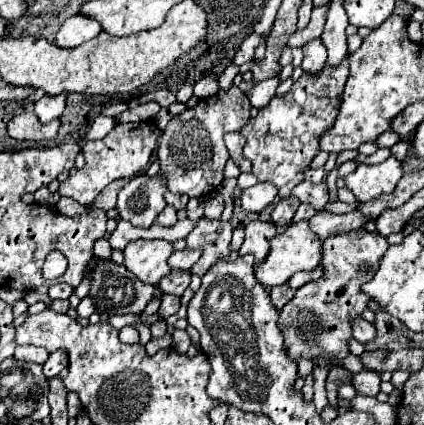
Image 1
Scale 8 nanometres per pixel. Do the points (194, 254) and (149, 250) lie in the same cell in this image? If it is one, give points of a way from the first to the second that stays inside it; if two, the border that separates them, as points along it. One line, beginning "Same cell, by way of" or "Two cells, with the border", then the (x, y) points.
Two cells, with the border (171, 269), (171, 267), (168, 265), (168, 259), (170, 258), (170, 255), (174, 253), (175, 250)

